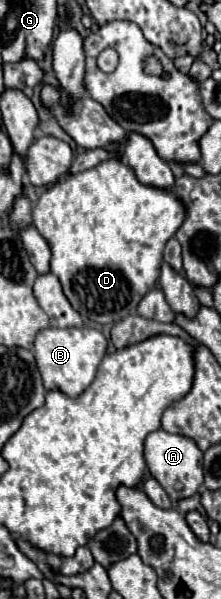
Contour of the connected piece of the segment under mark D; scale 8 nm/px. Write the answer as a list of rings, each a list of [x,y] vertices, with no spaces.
[[[120,159],[102,161],[98,167],[54,183],[40,195],[32,211],[32,223],[52,251],[50,271],[60,279],[66,299],[84,323],[92,321],[100,325],[112,325],[136,313],[142,295],[158,281],[164,245],[182,225],[184,217],[184,205],[174,193],[138,183],[134,171]]]

